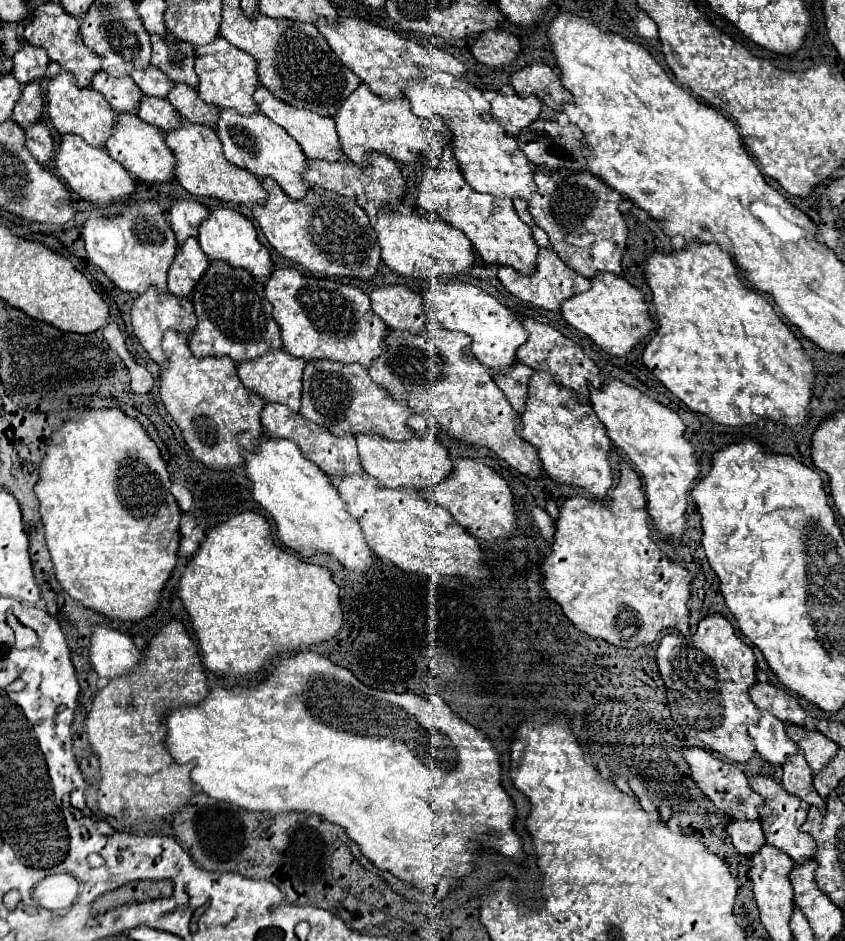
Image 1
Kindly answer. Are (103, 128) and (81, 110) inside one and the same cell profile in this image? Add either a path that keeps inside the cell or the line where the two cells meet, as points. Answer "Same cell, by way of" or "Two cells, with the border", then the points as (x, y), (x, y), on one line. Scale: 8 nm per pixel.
Same cell, by way of (87, 108)

